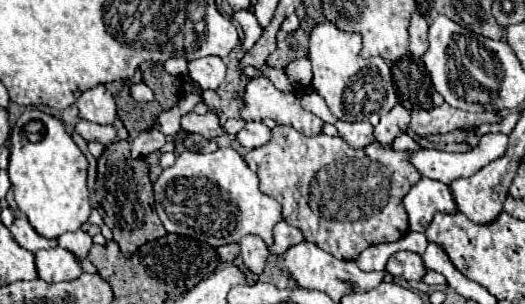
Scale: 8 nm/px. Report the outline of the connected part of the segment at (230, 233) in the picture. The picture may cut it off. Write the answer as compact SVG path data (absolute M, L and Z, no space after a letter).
M220 147L212 153L186 149L176 163L160 173L154 183L154 199L158 217L168 233L186 235L220 247L238 243L244 235L260 235L272 245L272 227L282 217L278 201L258 189L258 177L244 159L230 147Z

